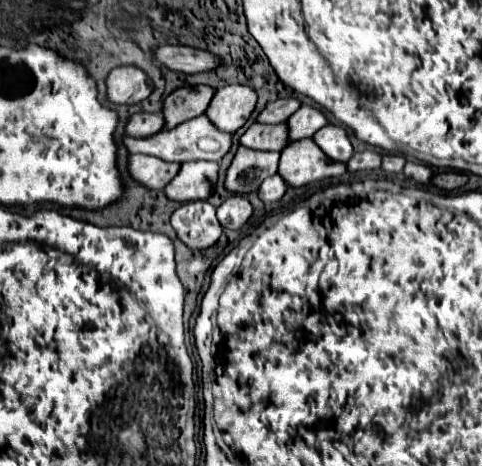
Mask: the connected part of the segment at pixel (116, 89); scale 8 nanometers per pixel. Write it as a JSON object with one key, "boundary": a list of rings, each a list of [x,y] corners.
{"boundary":[[[135,65],[115,67],[107,77],[107,95],[113,103],[139,103],[147,99],[151,91],[153,81]]]}

